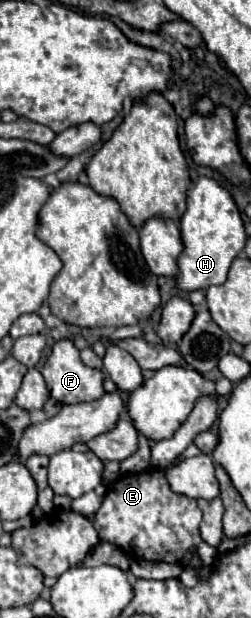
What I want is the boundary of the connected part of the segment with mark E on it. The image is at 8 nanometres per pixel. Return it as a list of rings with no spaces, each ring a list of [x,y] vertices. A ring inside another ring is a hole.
[[[146,469],[142,473],[124,473],[116,481],[108,485],[106,497],[102,501],[102,507],[96,511],[96,521],[94,529],[98,531],[102,541],[118,545],[126,555],[142,561],[154,561],[154,563],[180,563],[182,557],[190,551],[196,549],[204,565],[214,565],[214,559],[218,557],[218,551],[210,547],[202,537],[200,537],[200,525],[202,521],[202,511],[196,505],[196,499],[190,499],[186,495],[178,495],[168,487],[168,481],[164,477],[164,471],[160,469]]]

